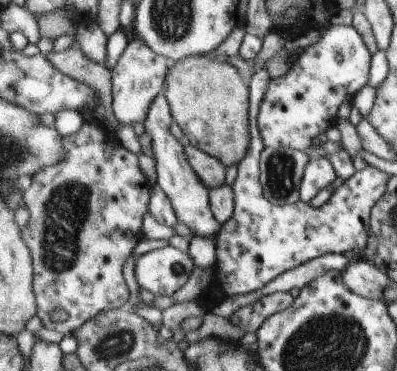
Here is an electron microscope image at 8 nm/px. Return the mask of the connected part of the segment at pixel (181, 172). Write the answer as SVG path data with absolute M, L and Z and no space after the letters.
M163 91L153 101L145 121L145 131L152 138L152 151L154 152L156 173L158 180L156 183L167 193L171 199L174 220L181 221L183 225L193 231L194 237L218 237L222 226L213 216L210 205L210 189L199 179L199 175L193 171L182 142L171 133L171 125L174 118L168 101L168 97Z

